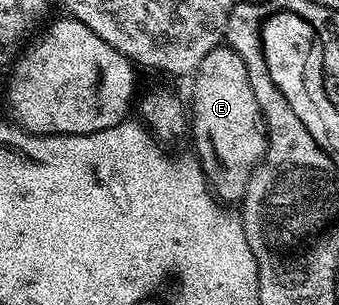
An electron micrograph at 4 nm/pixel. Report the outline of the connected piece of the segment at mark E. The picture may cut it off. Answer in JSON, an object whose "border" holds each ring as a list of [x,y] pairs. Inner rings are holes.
{"border":[[[225,43],[203,55],[203,63],[199,63],[196,73],[192,74],[192,81],[191,137],[193,133],[193,145],[197,148],[195,156],[201,163],[201,170],[205,173],[205,180],[209,182],[210,190],[222,202],[236,202],[245,194],[254,167],[260,163],[265,150],[269,147],[269,135],[265,127],[265,116],[261,114],[259,107],[259,99],[255,99],[255,91],[251,91],[251,79],[247,75],[243,59],[239,59],[234,49],[230,49]]]}

